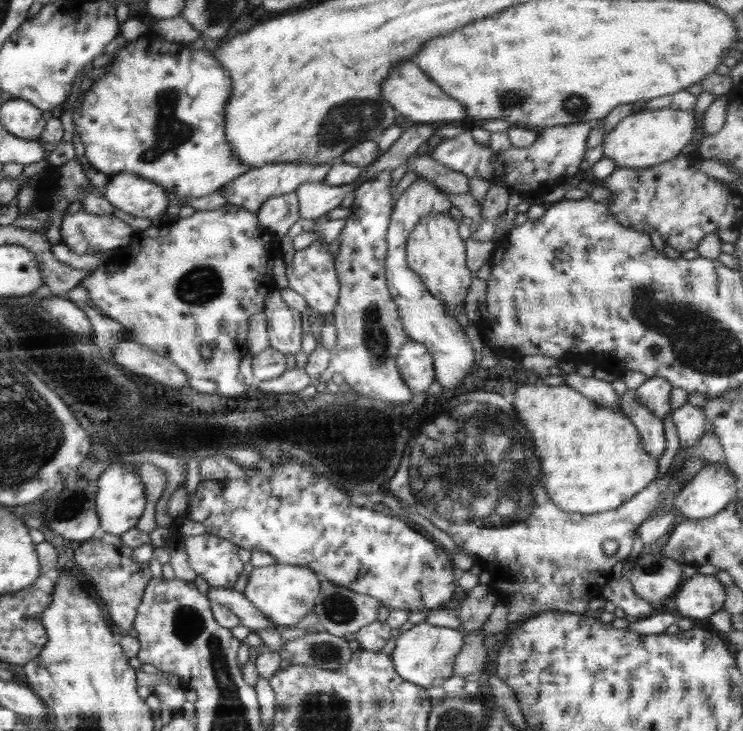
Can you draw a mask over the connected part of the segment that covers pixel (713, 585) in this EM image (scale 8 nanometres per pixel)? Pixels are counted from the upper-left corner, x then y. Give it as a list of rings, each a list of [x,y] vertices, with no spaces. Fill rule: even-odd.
[[[696,573],[684,578],[683,583],[670,599],[670,606],[678,617],[690,619],[708,618],[723,609],[724,585],[716,575]]]

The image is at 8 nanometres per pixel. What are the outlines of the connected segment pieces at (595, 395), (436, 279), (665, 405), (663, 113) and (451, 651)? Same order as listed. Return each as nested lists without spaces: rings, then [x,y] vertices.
[[[578,373],[566,375],[566,386],[575,388],[580,394],[594,400],[604,408],[620,412],[620,397],[611,383],[593,377],[580,376]]]
[[[454,211],[428,213],[412,228],[405,249],[408,267],[422,280],[434,298],[445,303],[454,318],[464,311],[464,300],[474,277],[465,262],[465,241],[459,236],[460,223]]]
[[[659,377],[648,378],[644,384],[635,389],[638,400],[652,412],[664,419],[670,410],[670,390],[672,386]]]
[[[662,108],[633,112],[614,126],[603,139],[603,156],[614,160],[618,167],[646,168],[672,160],[681,154],[684,146],[692,142],[698,130],[698,120],[694,110],[680,110],[675,108]]]
[[[426,620],[408,625],[395,634],[396,647],[391,654],[393,666],[404,680],[429,689],[434,680],[444,682],[454,671],[454,659],[462,649],[464,633],[454,628],[439,627],[427,623]]]

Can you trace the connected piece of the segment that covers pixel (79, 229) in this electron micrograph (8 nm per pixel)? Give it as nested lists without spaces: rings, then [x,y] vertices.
[[[80,210],[63,216],[61,243],[77,254],[96,253],[127,247],[133,230],[113,214],[99,215]]]

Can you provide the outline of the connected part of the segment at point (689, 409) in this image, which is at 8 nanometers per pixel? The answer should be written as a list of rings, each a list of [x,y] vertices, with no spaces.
[[[689,402],[676,408],[670,418],[676,426],[680,448],[696,443],[708,428],[703,410]]]

